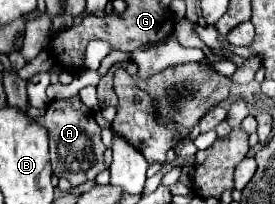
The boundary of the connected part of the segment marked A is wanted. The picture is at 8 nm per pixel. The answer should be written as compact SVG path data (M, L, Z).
M79 95L51 101L47 107L47 113L39 119L39 123L45 125L49 131L53 173L57 177L65 177L71 183L71 187L79 187L85 181L95 179L105 169L105 163L103 163L105 145L101 141L101 129L95 123L93 111L81 103Z

